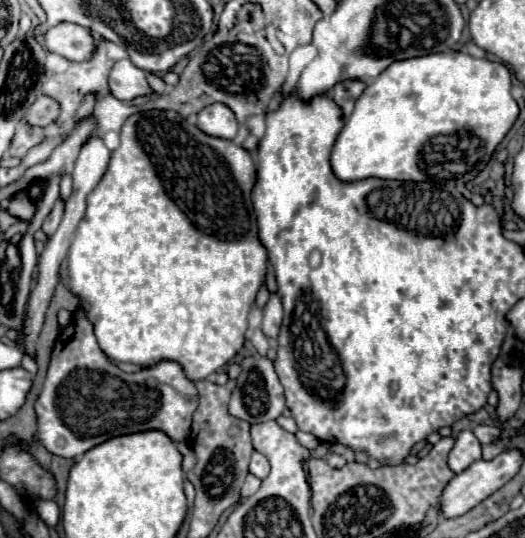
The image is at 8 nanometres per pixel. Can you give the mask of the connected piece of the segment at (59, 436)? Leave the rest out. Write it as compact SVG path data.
M75 309L71 323L53 345L43 391L35 401L37 437L49 453L67 459L75 459L111 437L147 429L161 429L173 441L185 441L197 405L197 389L177 361L159 361L139 373L123 373L99 349L85 309Z

